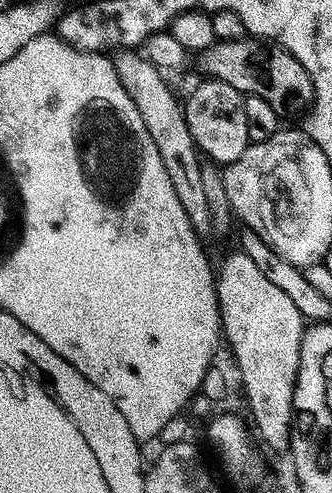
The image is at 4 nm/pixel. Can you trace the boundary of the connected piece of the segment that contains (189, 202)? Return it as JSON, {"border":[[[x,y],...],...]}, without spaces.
{"border":[[[121,50],[118,53],[118,56],[112,57],[112,61],[119,82],[123,90],[127,90],[131,102],[135,102],[135,110],[139,110],[139,118],[143,118],[143,126],[147,126],[147,134],[151,134],[151,142],[155,142],[155,147],[159,150],[159,158],[163,158],[163,167],[171,178],[171,186],[175,186],[175,194],[178,195],[179,202],[183,202],[183,210],[187,210],[187,218],[191,218],[198,233],[208,233],[209,216],[200,174],[203,160],[191,130],[185,122],[184,109],[173,98],[169,84],[163,78],[165,76],[162,70],[157,68],[148,57],[137,50]]]}

